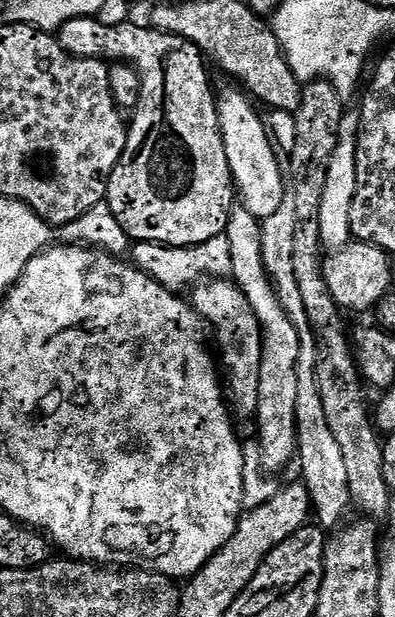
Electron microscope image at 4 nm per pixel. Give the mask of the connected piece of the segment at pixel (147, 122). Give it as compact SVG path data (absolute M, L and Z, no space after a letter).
M74 17L73 19L69 19L58 29L57 36L60 47L69 55L73 55L74 57L106 59L111 63L126 62L128 65L134 66L134 69L140 77L141 93L139 105L133 110L133 116L131 118L135 118L133 118L132 121L130 118L125 151L113 171L113 175L109 179L109 183L107 184L107 196L105 198L106 205L113 211L117 223L121 223L121 227L127 233L128 238L135 243L148 241L149 243L169 245L171 247L189 247L190 245L200 245L214 237L224 236L227 232L227 220L237 201L237 190L235 182L231 179L229 159L225 155L225 147L223 146L223 136L221 135L221 127L219 126L217 93L211 90L211 77L207 74L209 65L203 54L199 52L199 48L193 43L189 43L183 37L162 33L150 27L144 27L144 29L142 29L141 26L134 25L134 23L118 25L117 27L105 27L95 17Z

